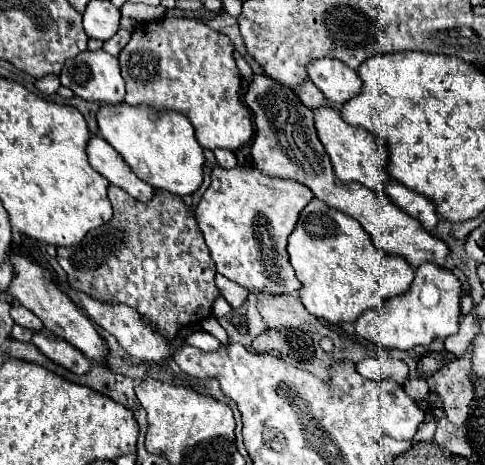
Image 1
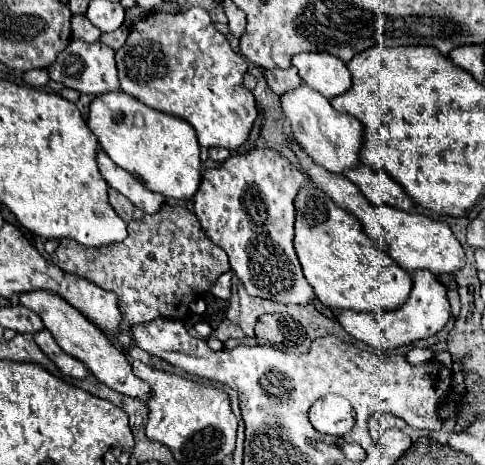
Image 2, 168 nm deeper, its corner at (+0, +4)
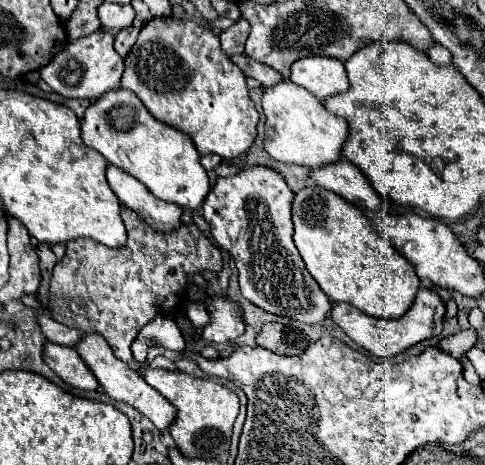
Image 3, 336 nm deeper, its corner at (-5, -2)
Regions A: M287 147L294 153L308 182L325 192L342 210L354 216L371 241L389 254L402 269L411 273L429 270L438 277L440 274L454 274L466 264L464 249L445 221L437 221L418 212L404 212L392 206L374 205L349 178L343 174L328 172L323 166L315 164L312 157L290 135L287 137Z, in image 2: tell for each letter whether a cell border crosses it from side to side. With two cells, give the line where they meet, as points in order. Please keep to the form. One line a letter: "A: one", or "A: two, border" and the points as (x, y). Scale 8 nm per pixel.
A: one

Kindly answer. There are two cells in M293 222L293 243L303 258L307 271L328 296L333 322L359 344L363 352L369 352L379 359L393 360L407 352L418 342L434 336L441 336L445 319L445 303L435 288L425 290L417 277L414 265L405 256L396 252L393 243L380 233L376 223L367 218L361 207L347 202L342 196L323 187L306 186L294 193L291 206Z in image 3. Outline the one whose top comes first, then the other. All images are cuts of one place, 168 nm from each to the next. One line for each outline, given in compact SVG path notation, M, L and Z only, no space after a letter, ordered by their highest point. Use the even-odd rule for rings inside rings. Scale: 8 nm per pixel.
M312 185L294 193L291 213L293 243L330 303L344 302L369 316L387 319L399 318L409 310L422 282L412 262L395 251L361 207Z
M421 287L409 310L399 318L372 317L344 302L332 303L331 318L335 324L343 328L343 332L351 340L355 340L359 344L363 352L369 352L382 360L393 360L394 357L407 352L418 342L423 342L423 340L434 336L441 336L444 328L445 303L437 295L435 288L429 288L431 290L425 290L425 287Z

